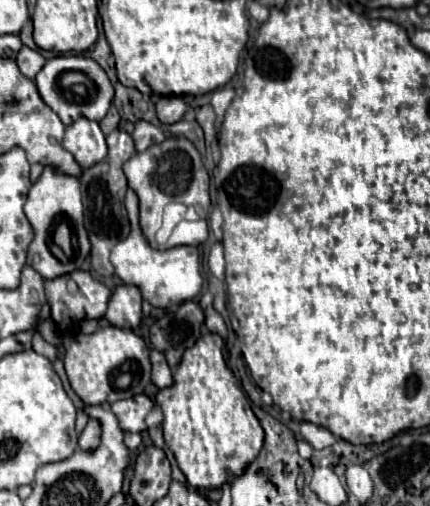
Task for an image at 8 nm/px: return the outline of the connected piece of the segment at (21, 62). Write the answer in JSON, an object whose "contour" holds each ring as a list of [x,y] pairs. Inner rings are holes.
{"contour":[[[23,47],[19,51],[19,55],[17,55],[17,65],[19,65],[21,73],[25,77],[29,77],[29,79],[35,79],[35,75],[41,71],[41,67],[45,65],[45,61],[47,59],[41,53],[37,53],[37,51],[29,49],[29,47]]]}

